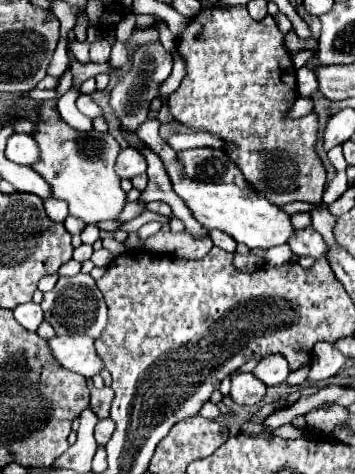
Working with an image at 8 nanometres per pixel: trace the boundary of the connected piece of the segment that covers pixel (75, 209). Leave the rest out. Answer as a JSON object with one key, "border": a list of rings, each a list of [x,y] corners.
{"border":[[[67,69],[60,77],[57,95],[54,100],[48,100],[40,108],[40,122],[36,128],[36,142],[42,152],[42,162],[32,166],[42,178],[52,186],[52,194],[60,200],[66,200],[72,210],[72,216],[84,220],[86,224],[98,224],[104,220],[118,220],[120,212],[126,204],[126,192],[120,186],[120,176],[116,174],[116,158],[120,154],[120,144],[110,132],[80,132],[64,124],[56,118],[54,106],[56,100],[64,95],[71,87],[73,77]]]}

